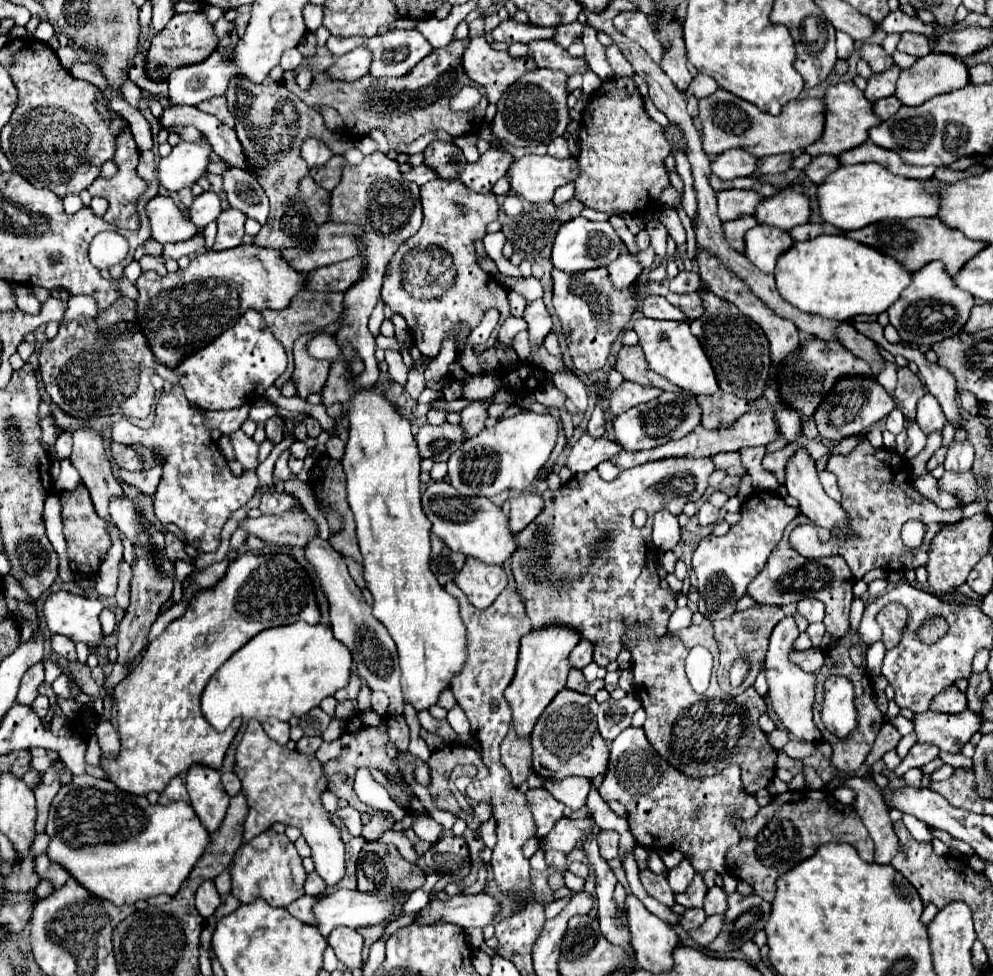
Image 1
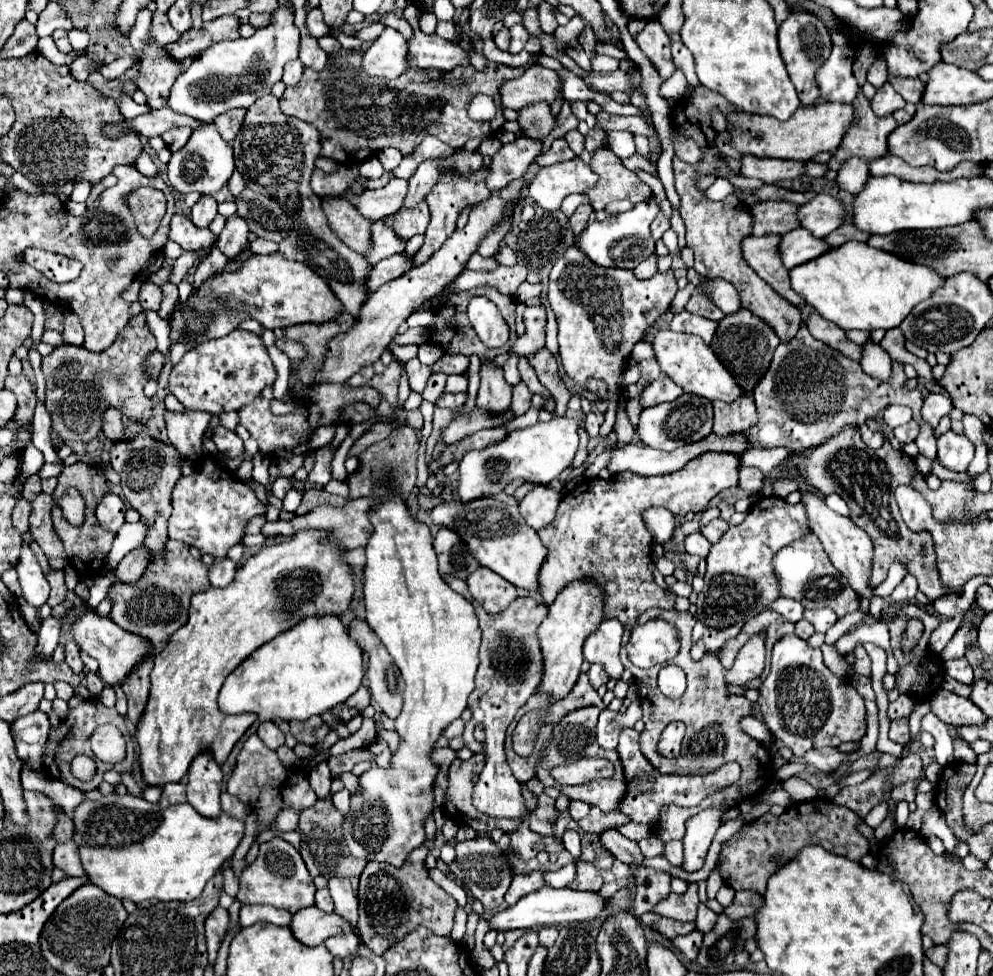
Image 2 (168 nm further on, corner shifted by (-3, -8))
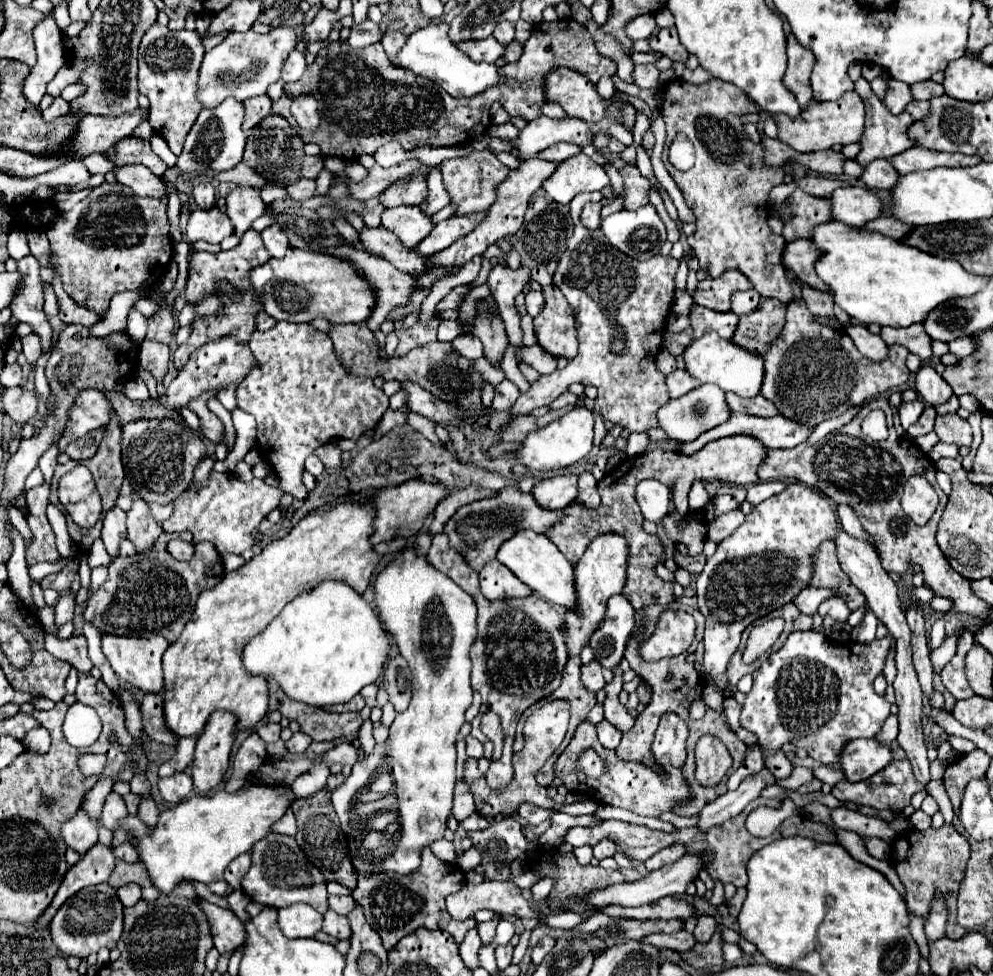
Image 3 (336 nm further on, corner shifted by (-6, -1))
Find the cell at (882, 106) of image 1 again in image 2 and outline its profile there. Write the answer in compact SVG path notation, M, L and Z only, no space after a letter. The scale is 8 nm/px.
M905 104L905 108L901 108L901 110L895 110L893 118L897 120L897 124L905 124L905 122L909 122L909 120L913 118L915 110L917 110L917 106L915 106L915 104Z

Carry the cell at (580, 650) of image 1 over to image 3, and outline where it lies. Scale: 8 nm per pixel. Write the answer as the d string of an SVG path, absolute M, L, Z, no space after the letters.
M624 595L610 597L604 625L590 637L590 647L602 667L614 669L622 661L626 639L636 625L634 615L636 611Z

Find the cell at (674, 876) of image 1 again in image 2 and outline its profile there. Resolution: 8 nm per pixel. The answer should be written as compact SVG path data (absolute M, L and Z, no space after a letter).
M709 808L687 820L687 834L683 838L683 844L685 844L683 870L685 872L691 874L691 872L701 870L707 848L715 836L717 828L721 826L721 818L723 818L723 812Z

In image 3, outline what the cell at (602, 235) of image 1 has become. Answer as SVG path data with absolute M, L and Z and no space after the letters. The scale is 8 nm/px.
M650 203L638 211L612 213L602 219L600 229L616 249L638 261L654 257L666 241L666 227Z

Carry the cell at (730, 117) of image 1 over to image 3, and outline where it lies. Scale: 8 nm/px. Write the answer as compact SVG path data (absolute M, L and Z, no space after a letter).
M846 91L836 101L812 103L806 107L796 119L788 119L786 115L776 117L778 121L778 139L796 149L798 153L814 153L822 149L830 149L832 145L848 145L856 143L864 131L864 103L856 91Z

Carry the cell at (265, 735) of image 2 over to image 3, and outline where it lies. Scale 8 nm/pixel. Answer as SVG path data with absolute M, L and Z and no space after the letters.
M266 723L266 725L260 725L258 727L258 735L260 735L260 739L262 741L266 741L266 743L276 743L278 739L280 739L280 725L278 723Z

